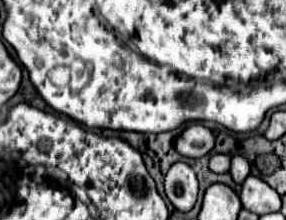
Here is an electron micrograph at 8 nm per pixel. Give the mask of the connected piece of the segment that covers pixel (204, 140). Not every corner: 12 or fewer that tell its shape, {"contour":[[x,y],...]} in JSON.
{"contour":[[193,123],[177,139],[185,157],[203,157],[215,145],[211,129]]}

